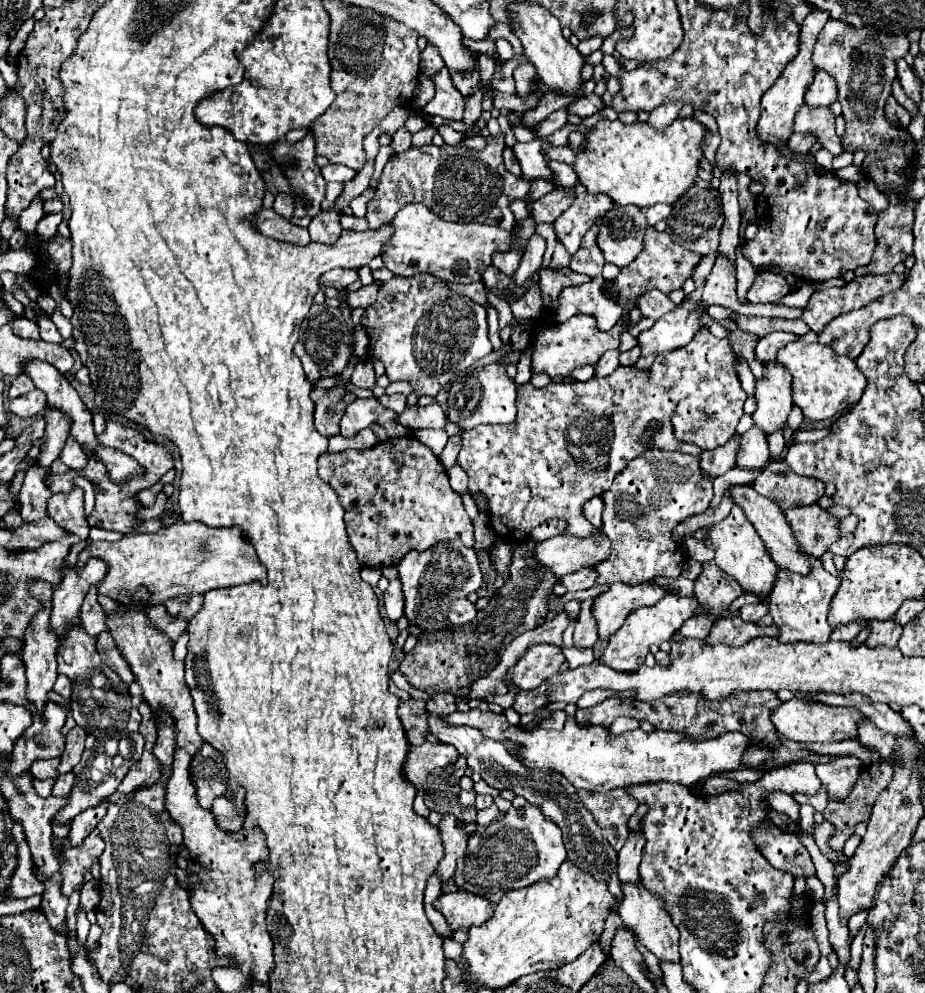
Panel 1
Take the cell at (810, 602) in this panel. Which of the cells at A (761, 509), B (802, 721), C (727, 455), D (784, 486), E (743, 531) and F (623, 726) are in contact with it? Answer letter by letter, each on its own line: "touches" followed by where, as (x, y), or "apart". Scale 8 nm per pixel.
A: touches (796, 572)
B: apart
C: apart
D: apart
E: touches (773, 584)
F: apart

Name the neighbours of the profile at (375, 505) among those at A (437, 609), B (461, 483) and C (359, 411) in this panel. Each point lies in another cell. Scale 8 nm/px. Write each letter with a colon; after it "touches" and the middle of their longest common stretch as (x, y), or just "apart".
A: touches (436, 544)
B: touches (451, 485)
C: touches (400, 436)

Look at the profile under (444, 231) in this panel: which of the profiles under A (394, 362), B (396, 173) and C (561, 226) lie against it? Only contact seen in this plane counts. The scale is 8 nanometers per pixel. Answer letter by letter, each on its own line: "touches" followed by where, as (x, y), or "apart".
A: touches (421, 274)
B: touches (446, 220)
C: apart

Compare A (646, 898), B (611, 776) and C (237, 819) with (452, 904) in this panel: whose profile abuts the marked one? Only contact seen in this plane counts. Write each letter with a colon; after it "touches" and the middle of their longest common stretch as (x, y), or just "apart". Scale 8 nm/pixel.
A: apart
B: apart
C: apart

